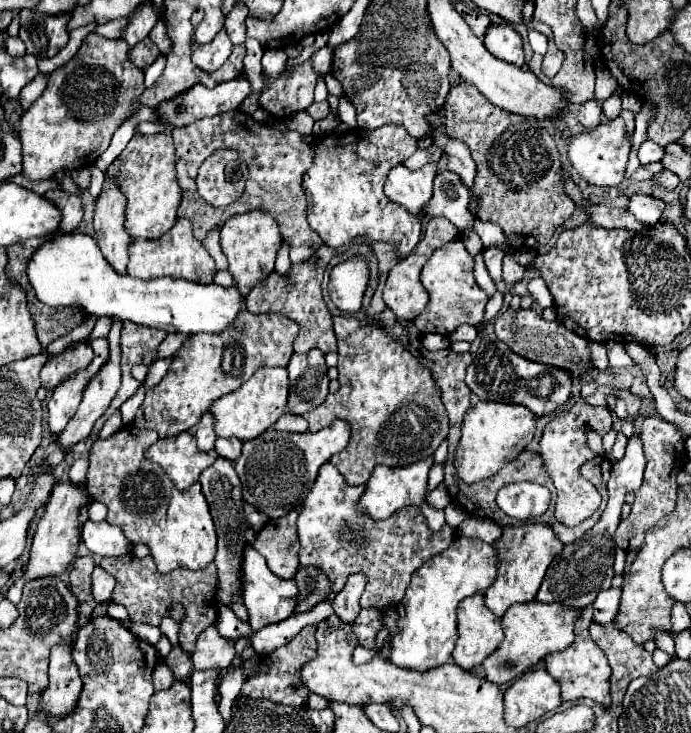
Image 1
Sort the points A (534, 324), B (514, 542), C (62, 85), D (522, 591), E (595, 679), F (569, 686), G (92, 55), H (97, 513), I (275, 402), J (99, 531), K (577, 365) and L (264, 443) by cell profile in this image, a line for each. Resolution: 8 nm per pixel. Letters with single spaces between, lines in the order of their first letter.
A K
B D
C G
E F
H
I
J
L

